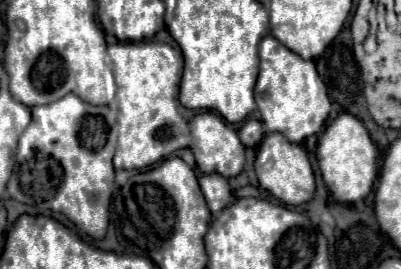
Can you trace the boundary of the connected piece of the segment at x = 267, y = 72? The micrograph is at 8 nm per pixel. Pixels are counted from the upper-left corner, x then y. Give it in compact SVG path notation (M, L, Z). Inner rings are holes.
M270 34L260 42L260 74L254 98L262 114L266 132L280 132L290 142L302 144L308 136L318 134L330 114L330 98L324 80L318 76L312 60L300 58Z

